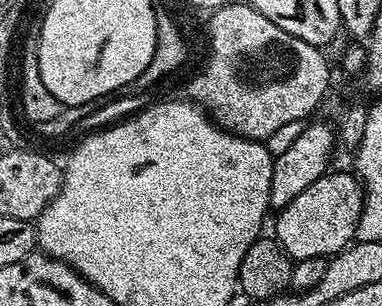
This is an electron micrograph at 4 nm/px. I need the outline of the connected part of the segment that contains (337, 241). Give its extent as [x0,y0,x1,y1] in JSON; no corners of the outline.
[275,171,364,262]

